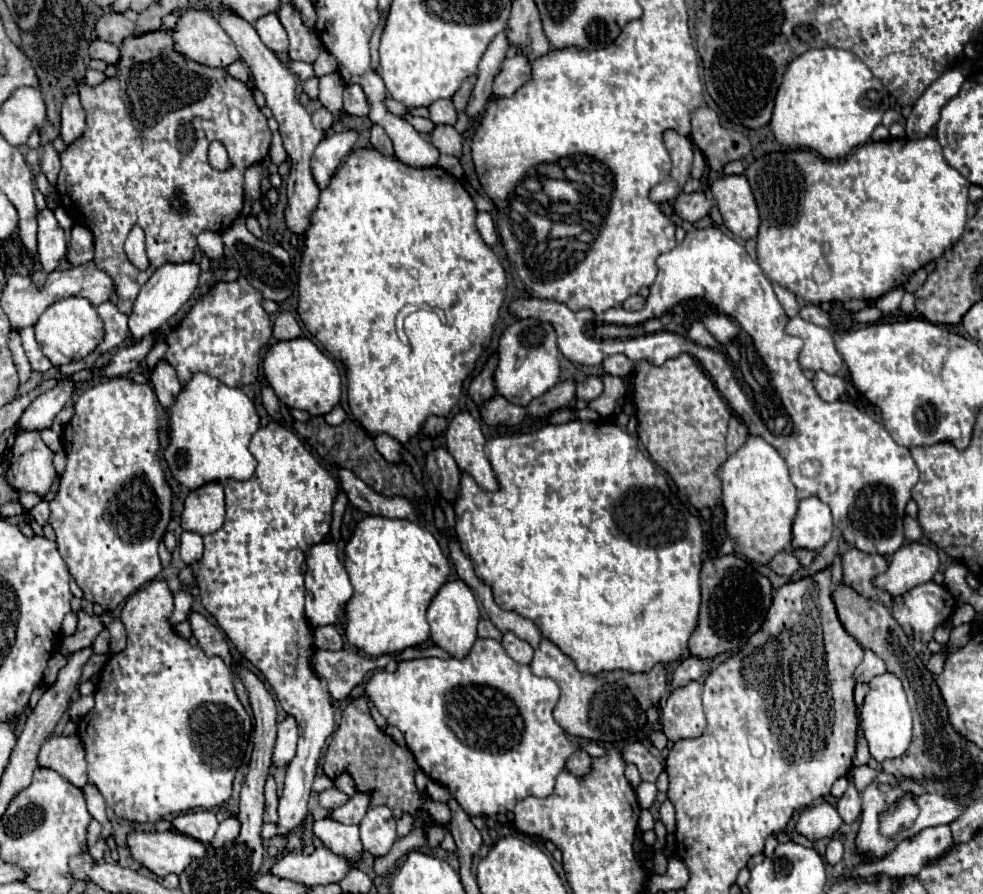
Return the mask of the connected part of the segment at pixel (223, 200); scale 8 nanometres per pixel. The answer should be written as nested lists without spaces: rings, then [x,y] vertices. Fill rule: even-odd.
[[[171,30],[167,32],[143,32],[127,36],[121,42],[121,58],[115,64],[117,74],[125,76],[125,92],[131,102],[133,124],[125,106],[121,104],[119,90],[115,90],[117,80],[105,80],[99,86],[79,86],[81,104],[87,112],[87,128],[81,138],[71,142],[61,152],[61,172],[57,178],[57,192],[61,204],[75,224],[87,226],[95,236],[95,264],[105,270],[117,288],[117,308],[129,314],[139,288],[151,278],[151,274],[165,262],[187,262],[193,258],[195,238],[201,230],[227,230],[243,208],[243,174],[249,166],[259,164],[269,154],[271,130],[267,118],[261,114],[253,100],[251,90],[231,78],[227,70],[209,68],[187,60],[183,54],[175,52],[175,40]],[[213,140],[219,140],[231,160],[231,168],[215,170],[207,160],[207,148]],[[181,194],[187,208],[175,210],[173,200]],[[139,224],[147,238],[149,268],[145,272],[137,270],[125,256],[123,244],[131,228]]]

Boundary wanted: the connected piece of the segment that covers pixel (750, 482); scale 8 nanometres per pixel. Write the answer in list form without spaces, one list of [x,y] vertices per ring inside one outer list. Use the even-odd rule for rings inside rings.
[[[749,436],[719,468],[719,478],[723,482],[725,526],[733,540],[735,554],[747,556],[757,564],[769,564],[775,552],[785,552],[787,546],[791,546],[791,524],[799,506],[797,488],[789,478],[785,460],[763,438]]]

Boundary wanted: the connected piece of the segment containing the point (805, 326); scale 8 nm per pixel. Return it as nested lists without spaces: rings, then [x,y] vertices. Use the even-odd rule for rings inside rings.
[[[799,316],[791,318],[787,324],[787,332],[791,336],[799,336],[803,340],[803,348],[799,354],[801,368],[807,370],[823,370],[827,374],[839,374],[845,366],[843,358],[835,348],[833,334],[827,328],[815,326]]]

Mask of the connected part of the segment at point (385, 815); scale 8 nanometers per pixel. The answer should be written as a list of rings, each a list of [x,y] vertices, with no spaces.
[[[387,806],[371,808],[365,814],[363,822],[359,824],[359,830],[361,830],[361,842],[365,852],[369,852],[375,858],[387,856],[393,842],[397,840],[395,818]]]

